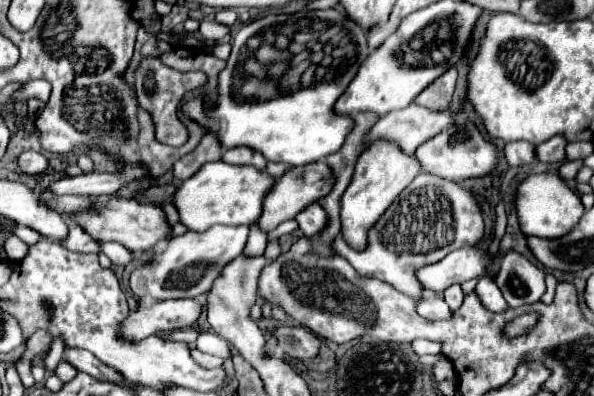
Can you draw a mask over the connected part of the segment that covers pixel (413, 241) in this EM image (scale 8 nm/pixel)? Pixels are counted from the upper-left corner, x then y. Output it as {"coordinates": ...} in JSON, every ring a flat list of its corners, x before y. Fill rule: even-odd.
{"coordinates":[[421,172,369,230,365,250,351,248,341,236,333,240,331,248,361,276,383,280,411,298,421,298,425,288,419,284,415,272,427,264,443,260,449,252,463,248,465,244,469,246,469,236,471,244,481,242,483,234,483,214,473,194,461,188,457,182]]}

